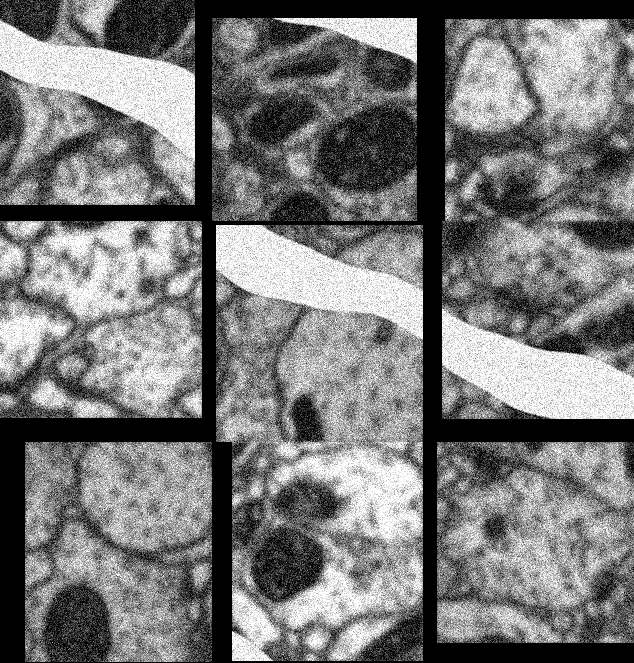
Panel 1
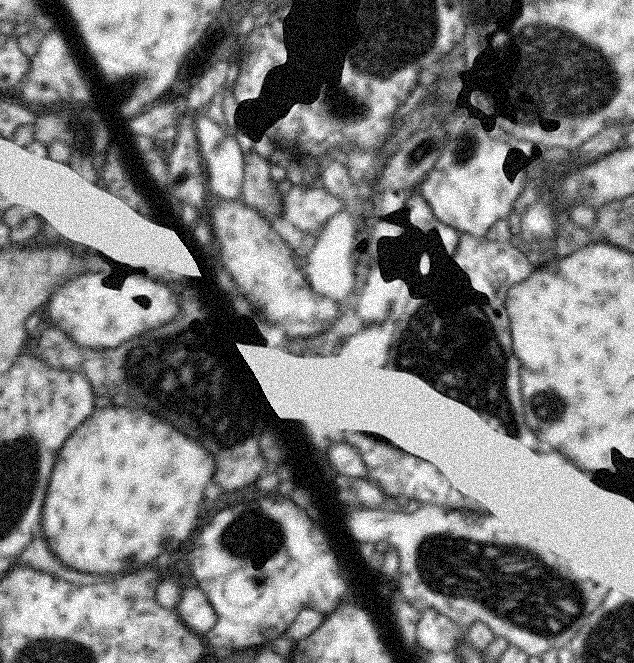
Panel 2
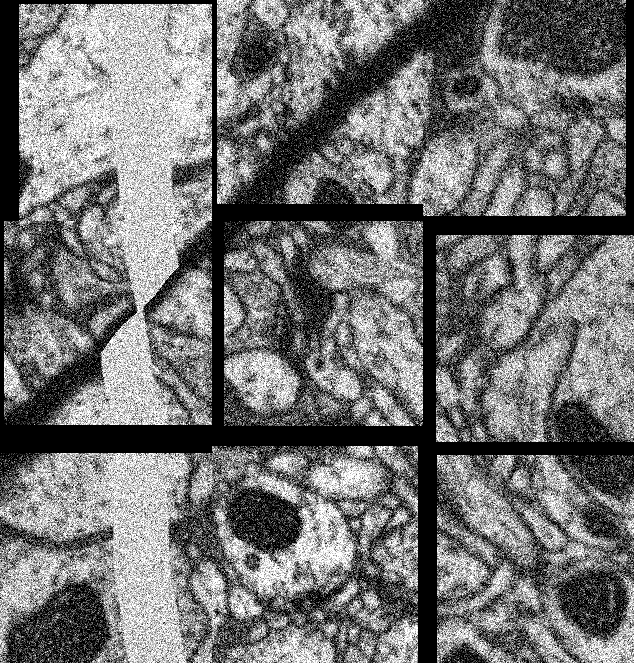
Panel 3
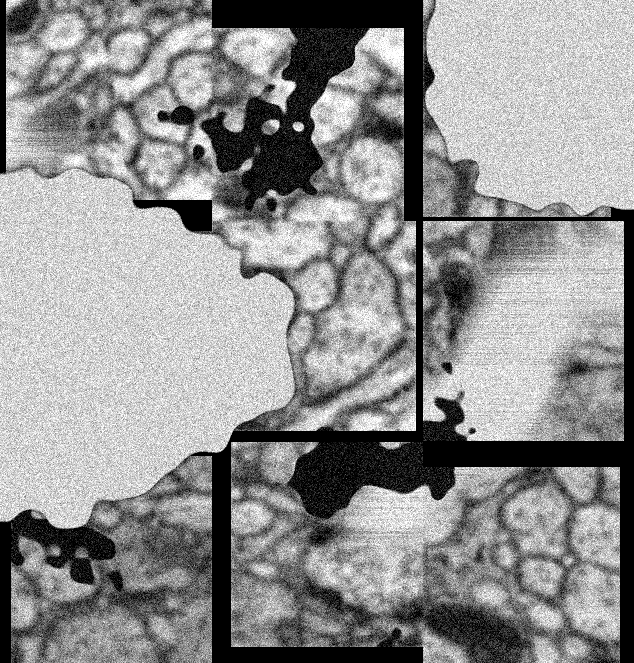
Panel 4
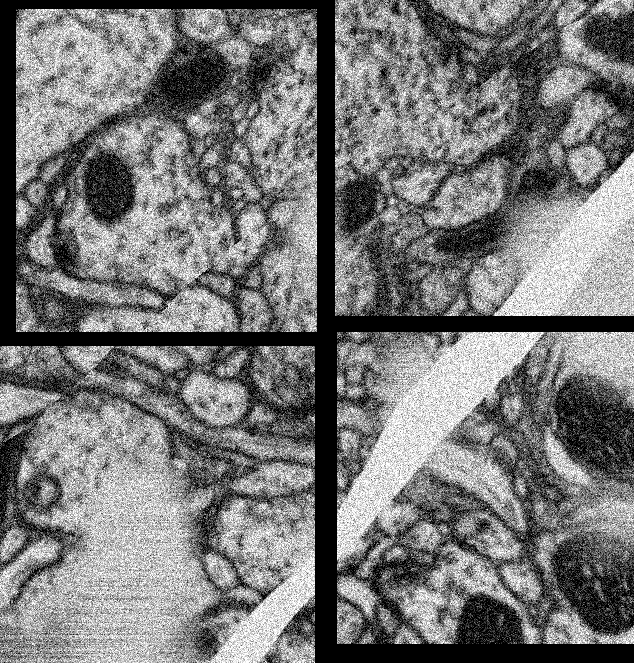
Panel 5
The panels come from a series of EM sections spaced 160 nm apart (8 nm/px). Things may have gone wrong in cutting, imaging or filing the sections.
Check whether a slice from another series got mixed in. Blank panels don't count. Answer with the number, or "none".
4

